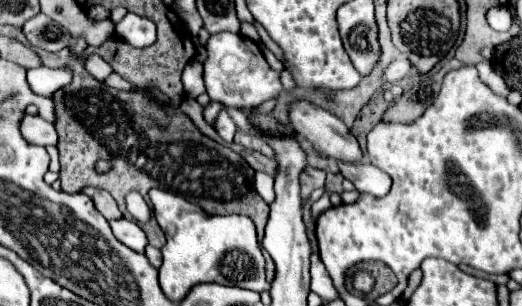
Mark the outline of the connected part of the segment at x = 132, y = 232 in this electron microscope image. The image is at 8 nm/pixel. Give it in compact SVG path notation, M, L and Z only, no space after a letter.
M126 218L120 220L110 220L110 228L114 232L114 236L128 248L136 250L136 252L144 252L148 240L146 234L142 232L142 228L136 222L130 222Z

